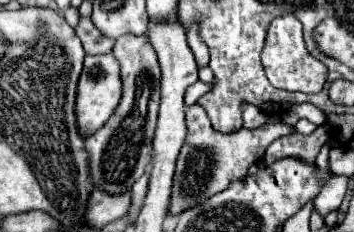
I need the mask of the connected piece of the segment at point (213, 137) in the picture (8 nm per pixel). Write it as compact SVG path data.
M194 104L186 110L186 122L188 122L188 136L186 136L186 142L178 156L176 174L174 174L176 180L172 186L172 206L170 206L172 216L178 216L188 206L196 206L196 204L204 202L206 198L210 198L212 194L222 192L234 178L246 176L248 168L262 160L266 148L274 140L294 131L294 127L292 129L288 124L279 122L253 130L242 128L238 132L222 134L210 126L206 112L198 104Z

